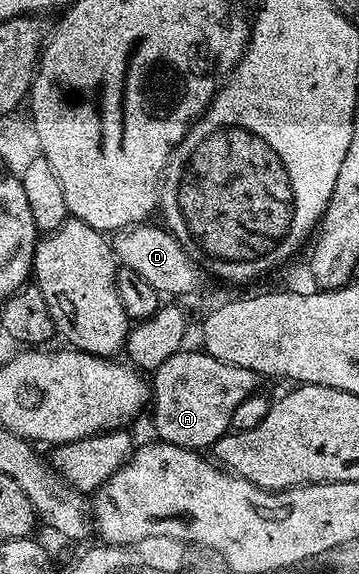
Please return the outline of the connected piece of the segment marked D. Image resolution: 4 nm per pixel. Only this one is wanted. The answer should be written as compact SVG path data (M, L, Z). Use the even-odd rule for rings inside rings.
M143 222L127 228L115 235L112 240L114 259L124 268L136 270L152 290L166 298L182 298L194 292L202 284L204 272L201 267L186 253L185 248L171 232L154 222Z

